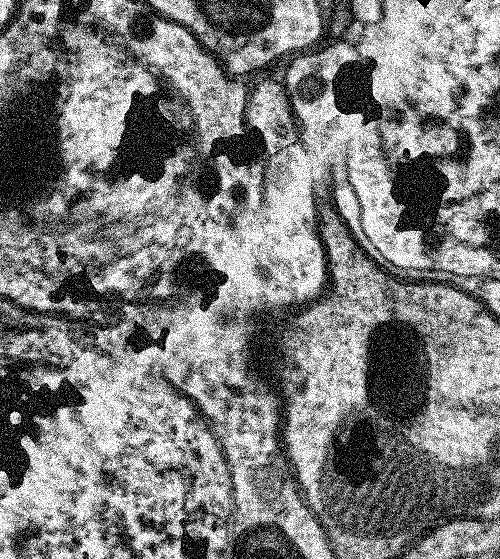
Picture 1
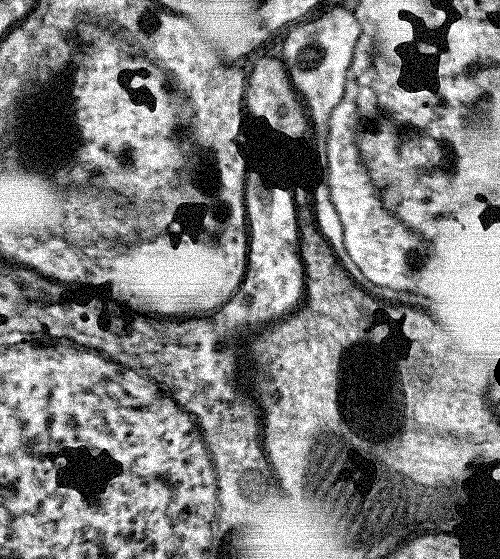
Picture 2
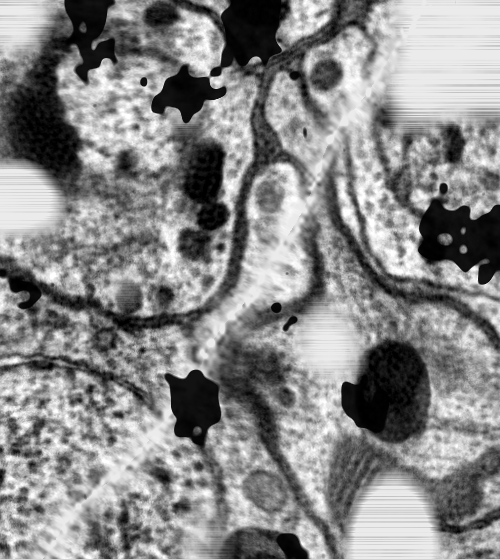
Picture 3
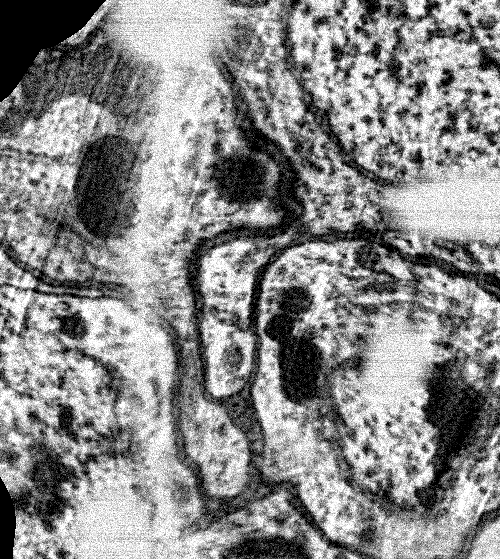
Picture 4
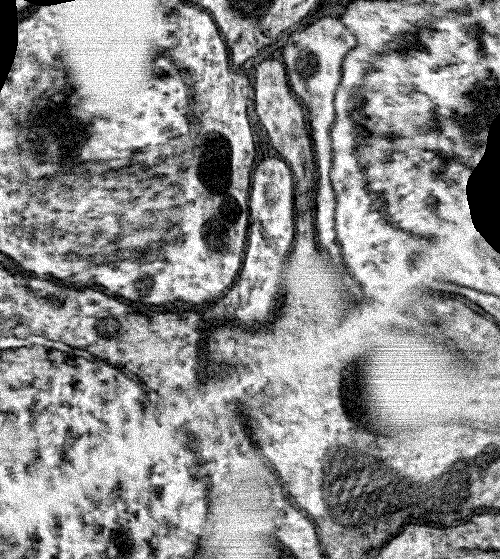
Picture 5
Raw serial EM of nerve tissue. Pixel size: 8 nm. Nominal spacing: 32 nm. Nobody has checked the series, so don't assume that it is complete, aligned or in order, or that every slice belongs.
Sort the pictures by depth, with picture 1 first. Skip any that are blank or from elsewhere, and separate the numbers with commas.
1, 2, 3, 4, 5

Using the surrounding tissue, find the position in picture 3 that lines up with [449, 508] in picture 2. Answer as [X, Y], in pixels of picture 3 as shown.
[454, 504]

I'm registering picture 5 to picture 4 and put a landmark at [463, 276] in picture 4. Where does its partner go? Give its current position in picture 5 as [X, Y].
[36, 275]

